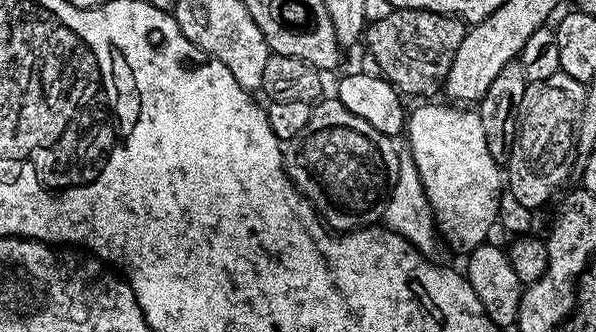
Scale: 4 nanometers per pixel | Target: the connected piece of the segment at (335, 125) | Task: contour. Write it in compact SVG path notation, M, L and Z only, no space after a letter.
M336 98L325 99L318 99L313 104L307 126L303 126L303 130L284 145L285 173L330 229L342 233L368 228L384 217L385 204L395 186L395 178L399 178L399 148L393 145L396 144L394 137L379 134L379 130L375 130L375 126L370 126L364 118L359 118L359 114L351 114L343 102Z

